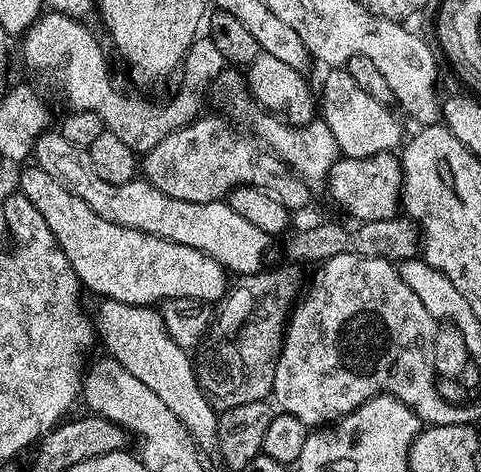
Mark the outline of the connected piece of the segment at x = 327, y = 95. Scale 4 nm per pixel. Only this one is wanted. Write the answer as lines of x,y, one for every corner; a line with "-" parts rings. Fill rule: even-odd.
334,66
327,72
330,73
322,80
320,116
326,119
325,131
333,138
335,149
343,157
352,159
368,158
369,155
397,149
404,140
399,113
391,105
376,102
376,98
364,94
364,90
352,82
345,67

